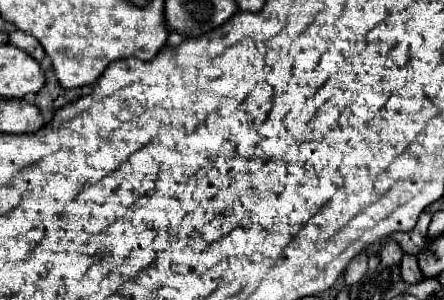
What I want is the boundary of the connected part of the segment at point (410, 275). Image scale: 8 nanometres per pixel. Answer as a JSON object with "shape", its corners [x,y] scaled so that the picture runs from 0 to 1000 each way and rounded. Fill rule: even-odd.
{"shape":[[[910,850],[905,857],[905,883],[901,883],[901,910],[905,910],[905,930],[914,943],[946,943],[955,930],[946,890],[941,890],[941,870],[937,857],[928,850]]]}

